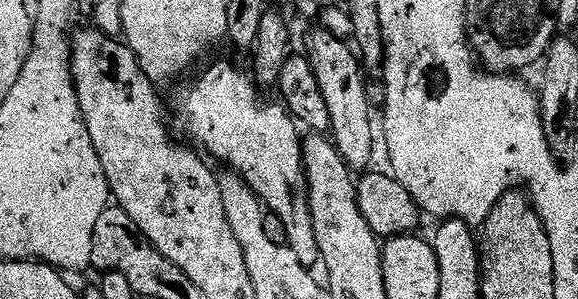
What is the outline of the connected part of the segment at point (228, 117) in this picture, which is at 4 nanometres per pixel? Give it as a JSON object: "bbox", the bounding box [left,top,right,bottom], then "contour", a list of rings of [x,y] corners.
{"bbox":[179,62,320,267],"contour":[[[227,62],[209,67],[192,84],[179,106],[183,126],[191,133],[190,141],[196,147],[204,146],[217,161],[231,169],[228,171],[242,178],[258,194],[264,207],[285,224],[287,245],[297,252],[297,260],[301,260],[303,266],[314,267],[320,257],[311,206],[307,202],[300,127],[282,105],[259,106],[260,91],[248,75],[247,78]]]}

